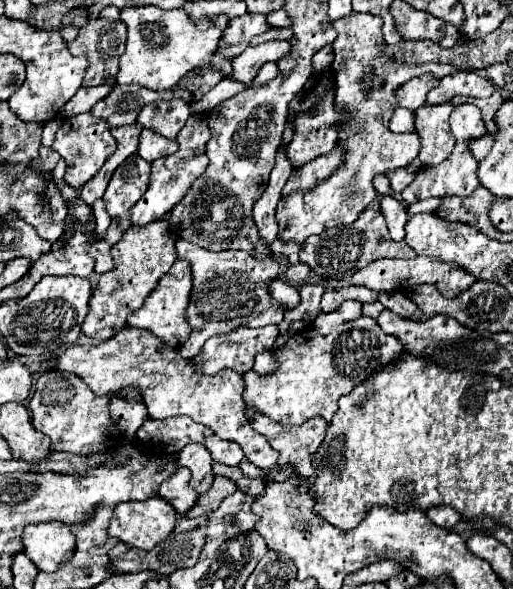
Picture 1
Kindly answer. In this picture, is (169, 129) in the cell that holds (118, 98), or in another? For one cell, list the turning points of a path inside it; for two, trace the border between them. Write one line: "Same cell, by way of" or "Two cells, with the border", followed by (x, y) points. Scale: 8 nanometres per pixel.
Two cells, with the border (136, 124), (138, 114), (141, 112), (141, 109), (143, 109), (143, 107), (151, 105), (151, 103), (157, 101), (166, 101), (173, 99)

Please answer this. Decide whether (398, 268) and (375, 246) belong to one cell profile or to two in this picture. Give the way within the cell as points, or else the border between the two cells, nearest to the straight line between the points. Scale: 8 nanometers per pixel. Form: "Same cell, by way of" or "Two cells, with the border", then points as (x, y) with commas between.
Two cells, with the border (343, 282), (345, 279), (351, 278), (359, 269), (366, 267), (371, 261), (385, 257), (409, 260), (418, 256)

